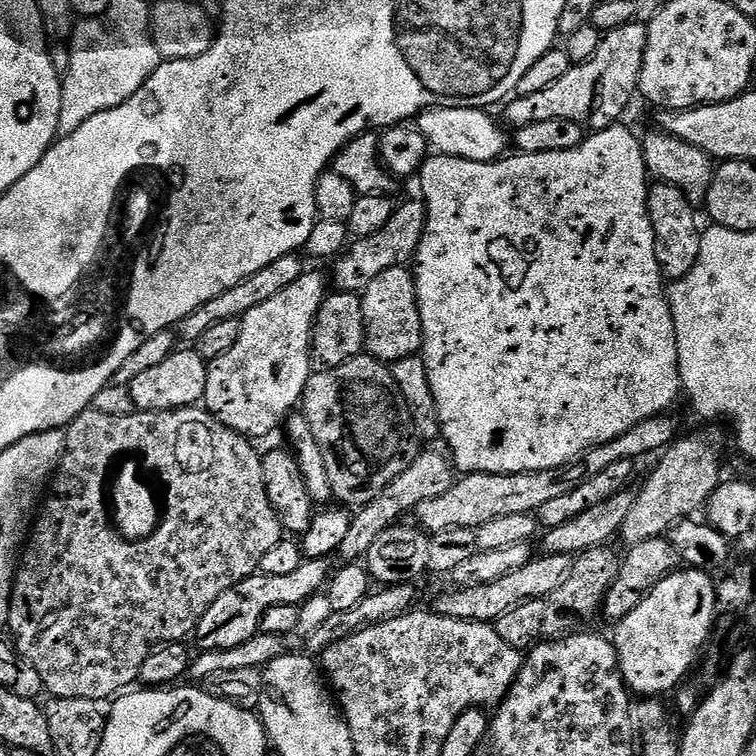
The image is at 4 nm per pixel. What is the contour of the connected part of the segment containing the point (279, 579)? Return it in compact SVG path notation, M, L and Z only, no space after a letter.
M305 559L304 564L294 574L274 574L266 576L257 574L246 578L241 584L236 584L200 620L194 633L195 639L200 639L200 648L205 652L210 650L230 650L230 646L242 646L256 633L261 631L260 623L270 610L270 606L286 606L287 604L303 604L311 596L317 595L327 585L330 579L330 566L328 560Z

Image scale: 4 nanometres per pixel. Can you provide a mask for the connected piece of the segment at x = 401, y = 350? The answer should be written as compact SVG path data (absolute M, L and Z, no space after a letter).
M407 267L391 268L378 274L378 278L374 278L374 282L370 282L370 286L362 293L362 299L367 355L375 360L391 362L415 356L421 351L424 335L420 307L416 301L416 277Z

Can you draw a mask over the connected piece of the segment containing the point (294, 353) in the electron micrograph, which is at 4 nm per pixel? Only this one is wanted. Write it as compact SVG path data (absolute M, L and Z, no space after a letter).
M308 270L294 286L244 315L238 343L208 366L202 404L211 416L242 436L257 438L270 435L297 411L314 371L312 331L325 295L323 278Z

